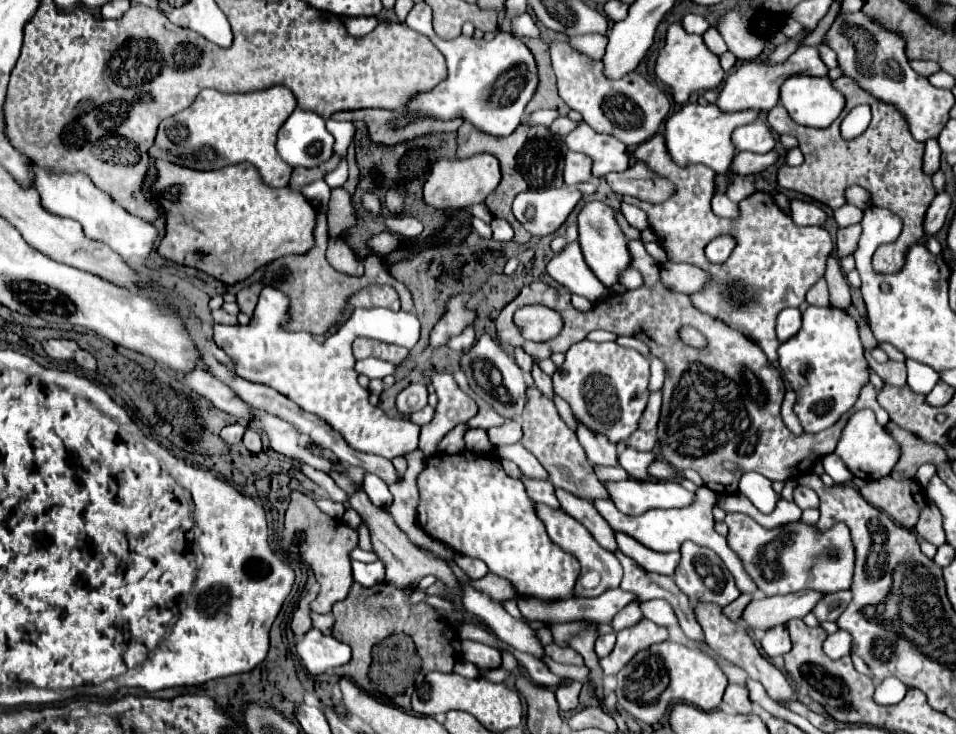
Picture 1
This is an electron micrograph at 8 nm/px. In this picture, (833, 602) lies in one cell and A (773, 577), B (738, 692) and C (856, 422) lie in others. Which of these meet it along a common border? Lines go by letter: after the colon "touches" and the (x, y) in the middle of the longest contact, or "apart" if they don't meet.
A: touches (837, 591)
B: apart
C: apart

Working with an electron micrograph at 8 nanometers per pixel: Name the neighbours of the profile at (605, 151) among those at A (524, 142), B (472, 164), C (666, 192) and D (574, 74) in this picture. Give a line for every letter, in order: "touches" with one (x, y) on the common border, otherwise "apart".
A: touches (565, 143)
B: apart
C: touches (619, 171)
D: touches (606, 133)

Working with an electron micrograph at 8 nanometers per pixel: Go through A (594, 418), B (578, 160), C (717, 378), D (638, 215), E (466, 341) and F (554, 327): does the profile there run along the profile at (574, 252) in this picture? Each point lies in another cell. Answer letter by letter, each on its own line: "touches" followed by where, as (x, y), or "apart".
A: apart
B: apart
C: touches (603, 302)
D: apart
E: apart
F: apart

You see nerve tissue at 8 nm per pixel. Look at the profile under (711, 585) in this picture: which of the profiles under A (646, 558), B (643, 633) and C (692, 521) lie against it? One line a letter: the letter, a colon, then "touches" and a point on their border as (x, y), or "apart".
A: touches (677, 563)
B: apart
C: touches (720, 559)

